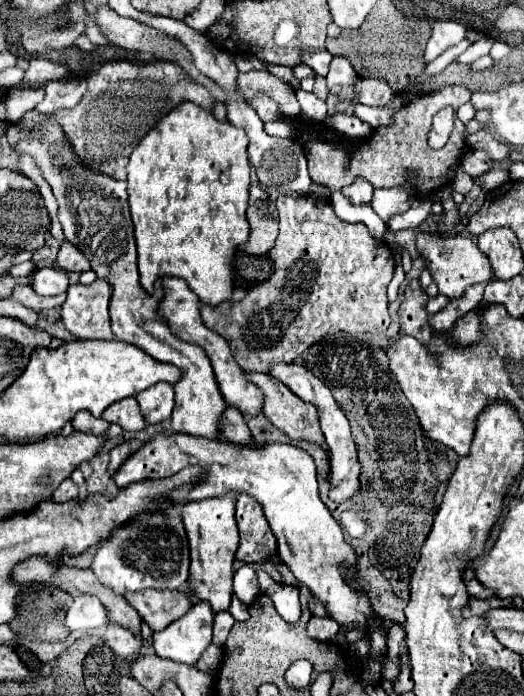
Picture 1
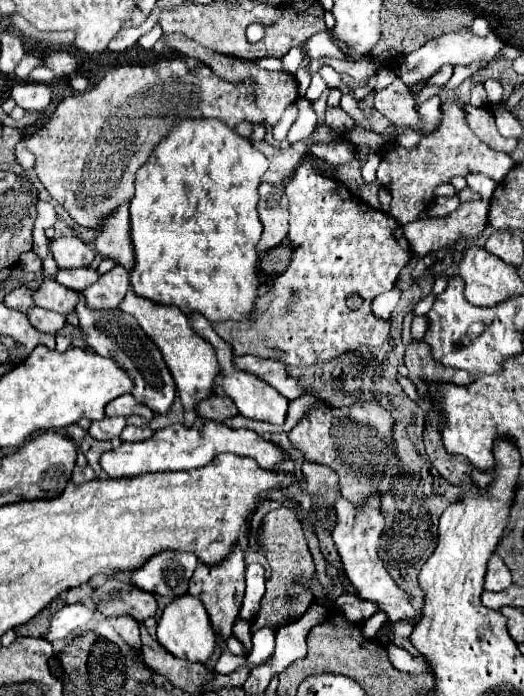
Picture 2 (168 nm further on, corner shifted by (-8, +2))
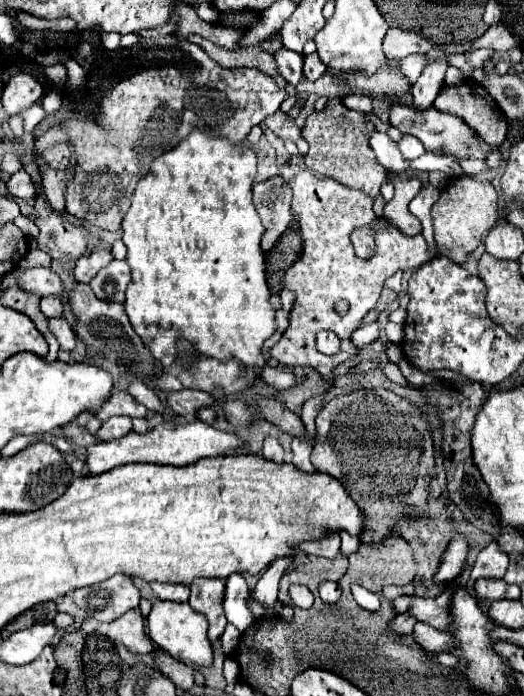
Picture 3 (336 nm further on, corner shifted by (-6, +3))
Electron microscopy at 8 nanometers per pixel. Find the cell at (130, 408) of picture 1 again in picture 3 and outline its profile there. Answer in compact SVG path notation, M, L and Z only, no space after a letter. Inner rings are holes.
M114 391L102 405L102 409L96 413L98 419L106 421L116 415L126 415L126 417L146 417L148 409L134 401L126 391Z

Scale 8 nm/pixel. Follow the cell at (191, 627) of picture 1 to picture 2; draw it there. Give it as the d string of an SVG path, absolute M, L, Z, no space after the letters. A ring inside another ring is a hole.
M180 596L174 602L170 602L158 622L156 630L158 642L176 658L186 658L190 662L204 662L214 652L214 630L212 622L208 622L208 612L204 610L204 604L192 596Z

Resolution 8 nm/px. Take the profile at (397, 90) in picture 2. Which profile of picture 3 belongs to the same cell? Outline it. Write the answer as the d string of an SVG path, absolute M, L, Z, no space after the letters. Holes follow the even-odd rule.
M394 103L390 107L390 117L388 121L400 129L402 133L414 135L422 141L426 151L436 151L436 153L446 153L446 155L454 155L460 165L462 171L466 175L482 175L488 171L486 167L486 151L482 149L482 143L478 141L476 133L470 129L470 125L466 121L462 121L460 117L452 115L452 113L444 113L438 109L426 109L426 111L416 111L416 109L406 109L406 105L402 103Z

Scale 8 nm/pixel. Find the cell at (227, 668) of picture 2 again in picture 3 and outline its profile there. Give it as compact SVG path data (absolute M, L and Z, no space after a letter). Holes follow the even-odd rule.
M194 579L190 591L188 605L192 605L196 613L202 613L208 619L208 639L216 641L228 623L222 609L224 579Z

